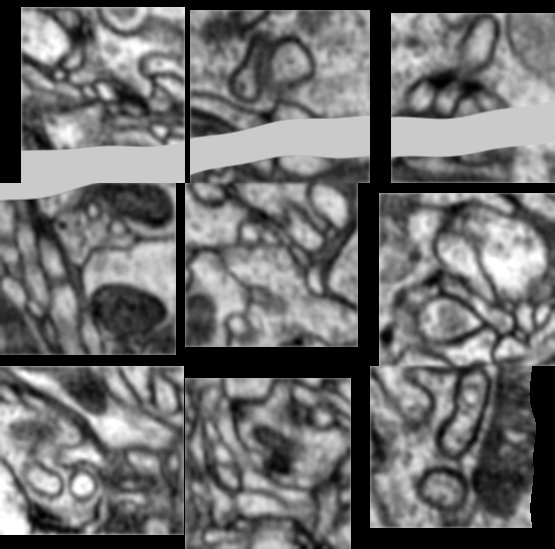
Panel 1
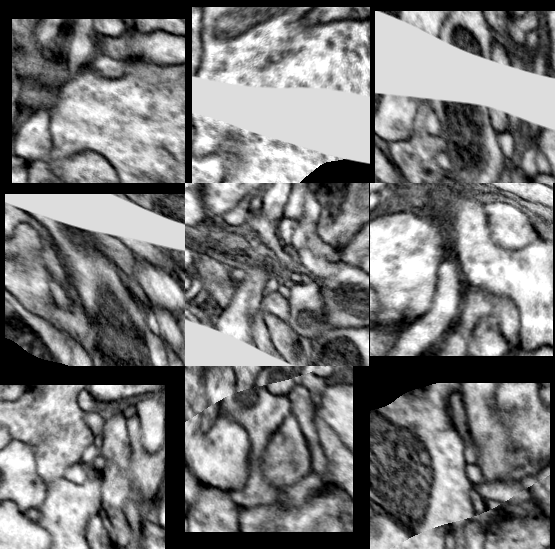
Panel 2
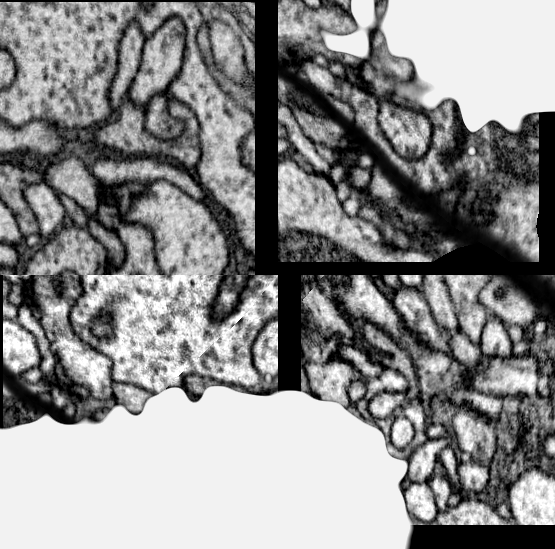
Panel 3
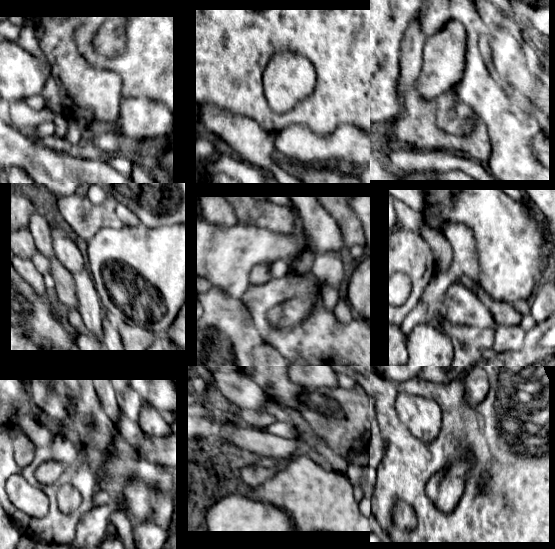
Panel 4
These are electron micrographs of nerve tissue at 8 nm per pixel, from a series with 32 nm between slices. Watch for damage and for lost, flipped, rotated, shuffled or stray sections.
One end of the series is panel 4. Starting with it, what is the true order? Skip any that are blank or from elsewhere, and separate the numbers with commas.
4, 3, 2, 1

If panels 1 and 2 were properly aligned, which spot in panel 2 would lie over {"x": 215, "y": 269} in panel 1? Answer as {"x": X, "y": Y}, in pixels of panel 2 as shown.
{"x": 30, "y": 483}

